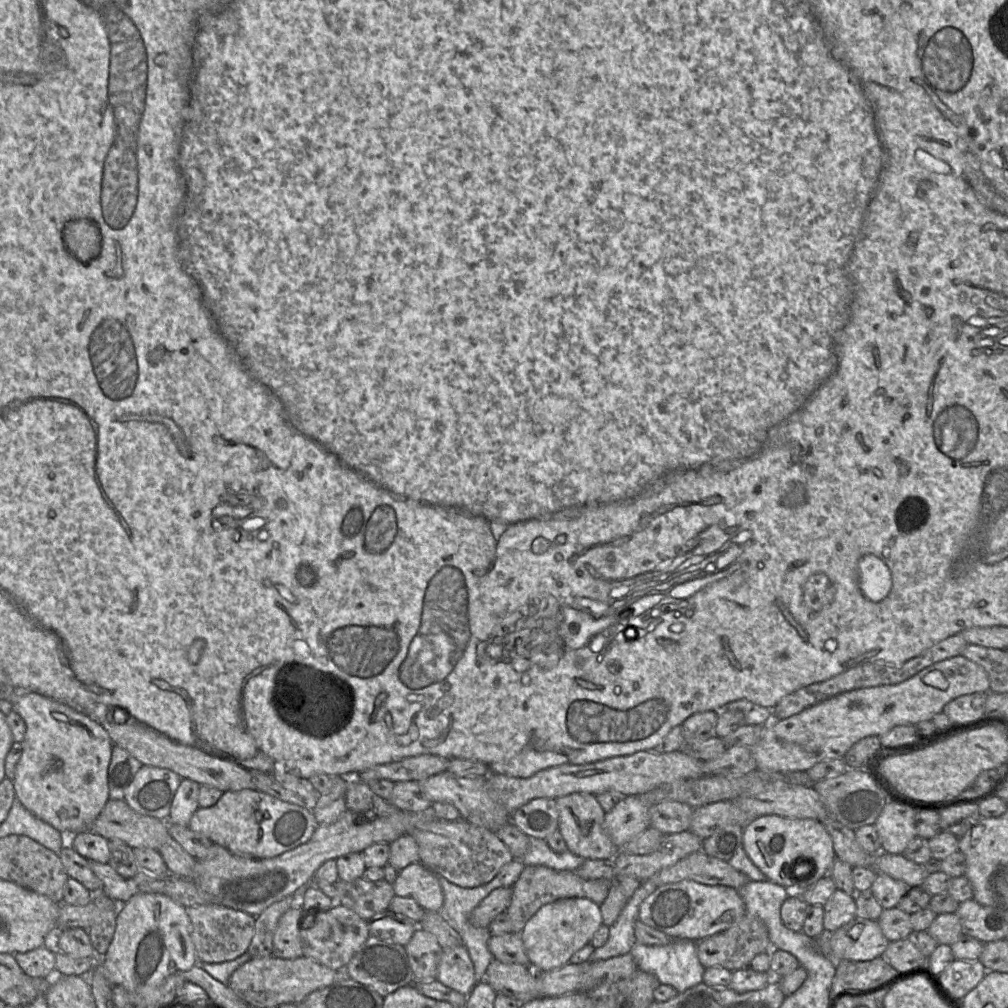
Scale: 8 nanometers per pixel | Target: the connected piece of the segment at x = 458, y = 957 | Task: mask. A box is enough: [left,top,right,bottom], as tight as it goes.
[436,945,478,995]

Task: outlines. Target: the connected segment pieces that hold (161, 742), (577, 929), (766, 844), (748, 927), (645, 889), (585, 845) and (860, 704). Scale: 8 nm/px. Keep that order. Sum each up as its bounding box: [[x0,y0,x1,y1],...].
[[88,706,255,791],[520,898,602,972],[742,815,836,895],[694,914,771,971],[589,877,659,962],[556,792,620,859],[751,655,990,773]]

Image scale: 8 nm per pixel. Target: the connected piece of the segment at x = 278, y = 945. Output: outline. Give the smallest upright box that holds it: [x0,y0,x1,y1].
[273,906,304,959]

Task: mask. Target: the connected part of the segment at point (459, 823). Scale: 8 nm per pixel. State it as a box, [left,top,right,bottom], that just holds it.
[408,819,514,888]

